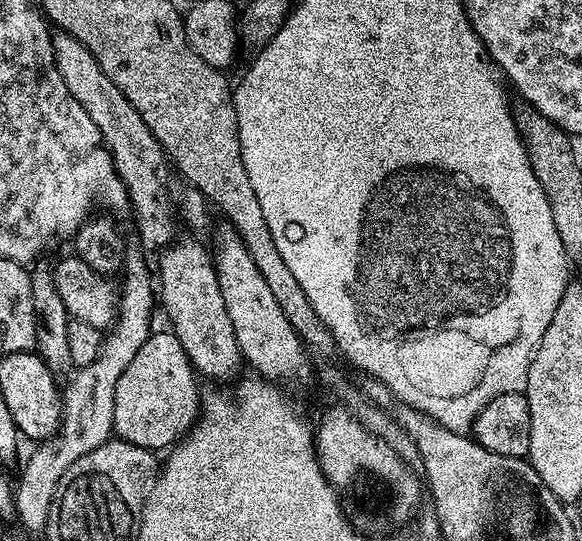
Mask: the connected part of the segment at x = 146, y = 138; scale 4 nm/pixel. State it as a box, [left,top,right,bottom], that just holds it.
[52,31,210,249]

